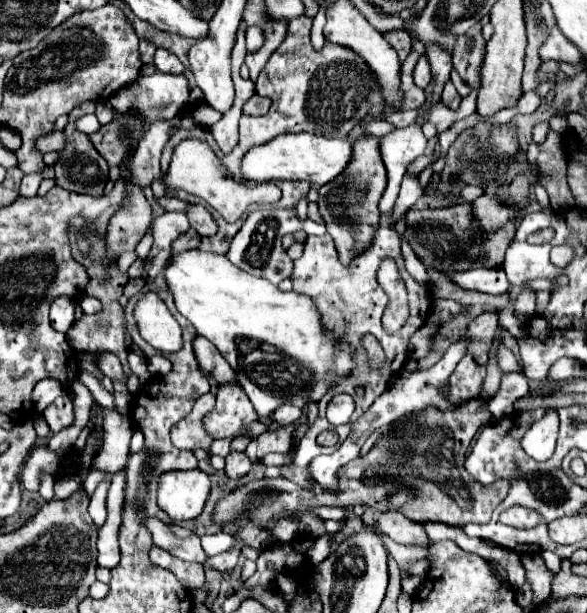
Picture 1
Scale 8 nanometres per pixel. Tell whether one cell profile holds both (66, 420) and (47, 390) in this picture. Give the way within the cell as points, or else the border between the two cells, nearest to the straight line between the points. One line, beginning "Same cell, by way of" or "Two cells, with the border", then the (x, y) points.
Two cells, with the border (41, 413), (51, 403), (53, 403), (55, 399), (65, 396)

